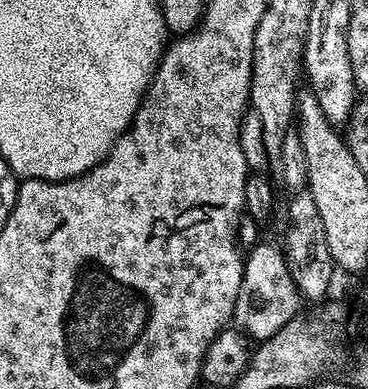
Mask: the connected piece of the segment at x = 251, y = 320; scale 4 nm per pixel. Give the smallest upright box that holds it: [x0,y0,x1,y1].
[233,242,302,341]

